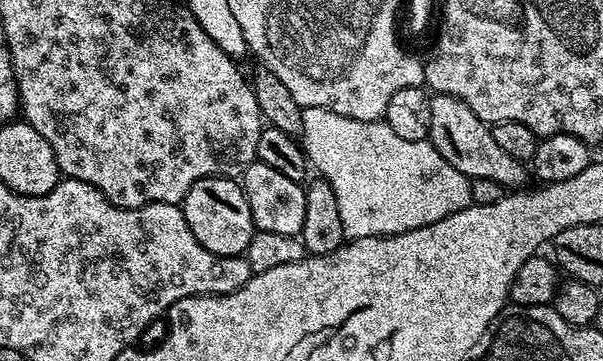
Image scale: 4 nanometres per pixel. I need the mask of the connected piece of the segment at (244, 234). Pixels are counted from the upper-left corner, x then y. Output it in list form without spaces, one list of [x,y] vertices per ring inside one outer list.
[[[229,176],[200,178],[190,187],[180,207],[196,242],[200,242],[200,246],[204,246],[204,250],[212,250],[212,254],[241,256],[245,253],[250,239],[254,237],[256,229],[252,222],[252,210],[248,210],[248,198],[243,194],[241,183],[237,179]]]

